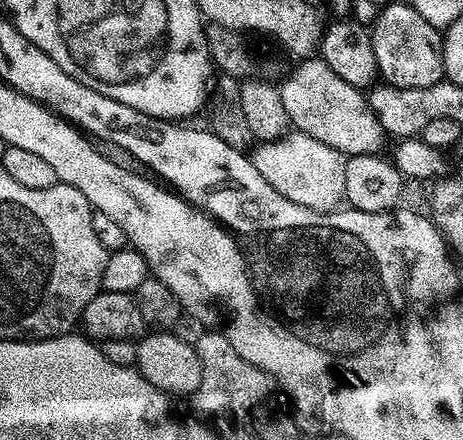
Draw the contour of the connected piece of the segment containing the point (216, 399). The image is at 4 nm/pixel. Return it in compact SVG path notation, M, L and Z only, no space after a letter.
M208 330L196 342L194 349L198 351L202 377L200 386L192 397L194 408L206 416L242 416L253 413L254 407L271 399L270 391L275 391L274 379L260 366L252 366L252 362L244 362L240 354L236 354L232 342L224 338L221 330Z

